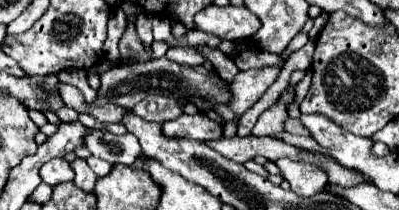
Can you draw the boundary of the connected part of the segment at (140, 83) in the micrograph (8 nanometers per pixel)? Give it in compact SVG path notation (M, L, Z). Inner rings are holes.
M167 58L159 60L147 60L127 66L115 66L109 72L101 76L101 88L97 92L95 102L113 102L123 108L133 108L137 102L141 102L145 96L167 96L167 98L183 98L199 108L199 112L211 112L215 106L229 106L231 92L229 84L219 78L217 72L205 66L189 68L181 66L177 62L171 62Z

